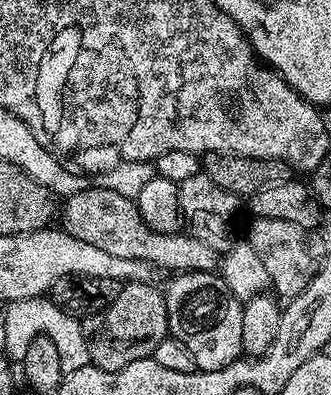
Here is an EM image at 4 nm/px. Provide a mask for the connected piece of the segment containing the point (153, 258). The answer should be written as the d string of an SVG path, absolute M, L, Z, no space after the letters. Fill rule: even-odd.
M89 186L81 192L74 192L67 197L62 204L62 227L65 232L69 232L74 238L82 238L82 242L90 242L90 246L98 246L101 250L106 250L106 254L114 254L114 258L134 258L147 264L151 264L153 269L169 268L169 273L179 274L182 272L216 272L218 268L218 252L216 252L209 241L196 234L189 234L181 230L162 234L158 230L150 230L138 210L135 199L130 196L123 196L109 188L99 186Z

